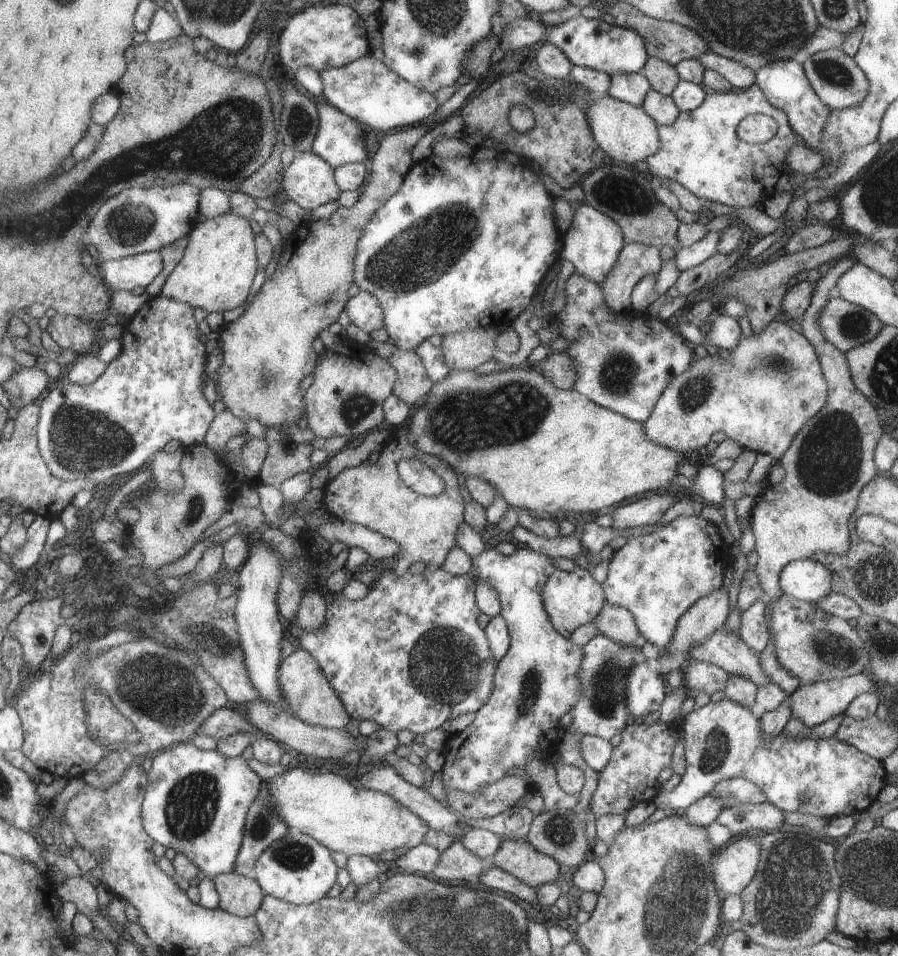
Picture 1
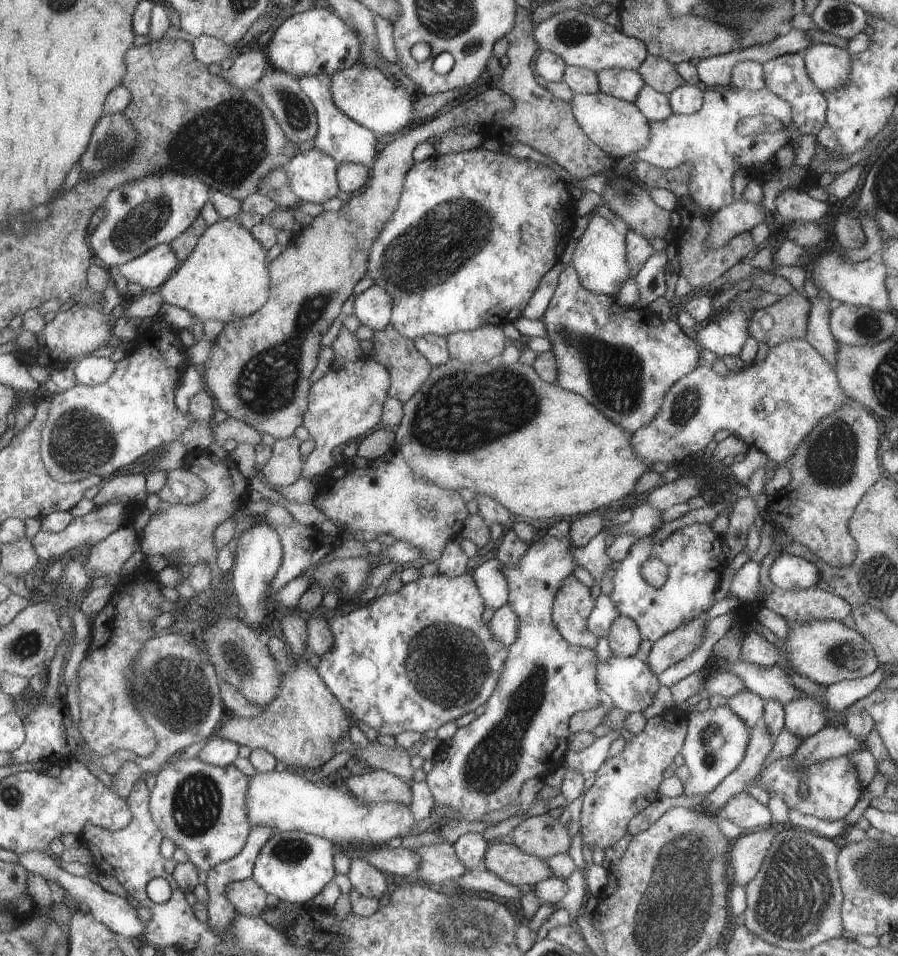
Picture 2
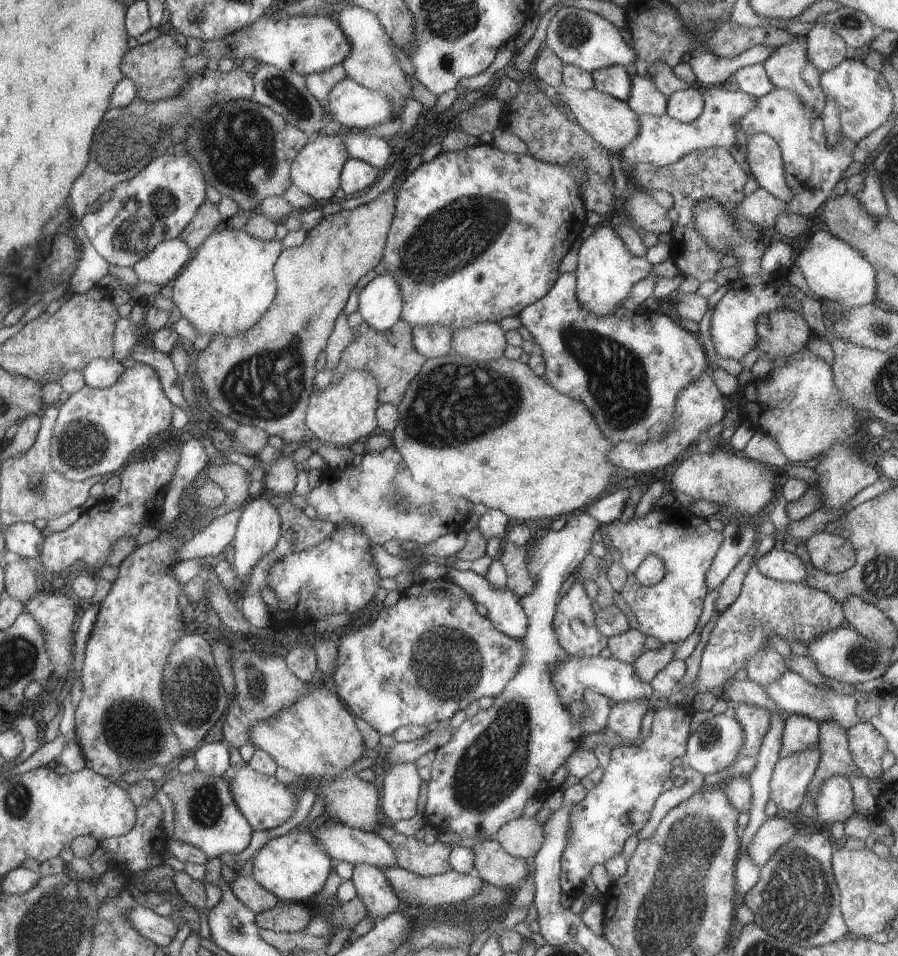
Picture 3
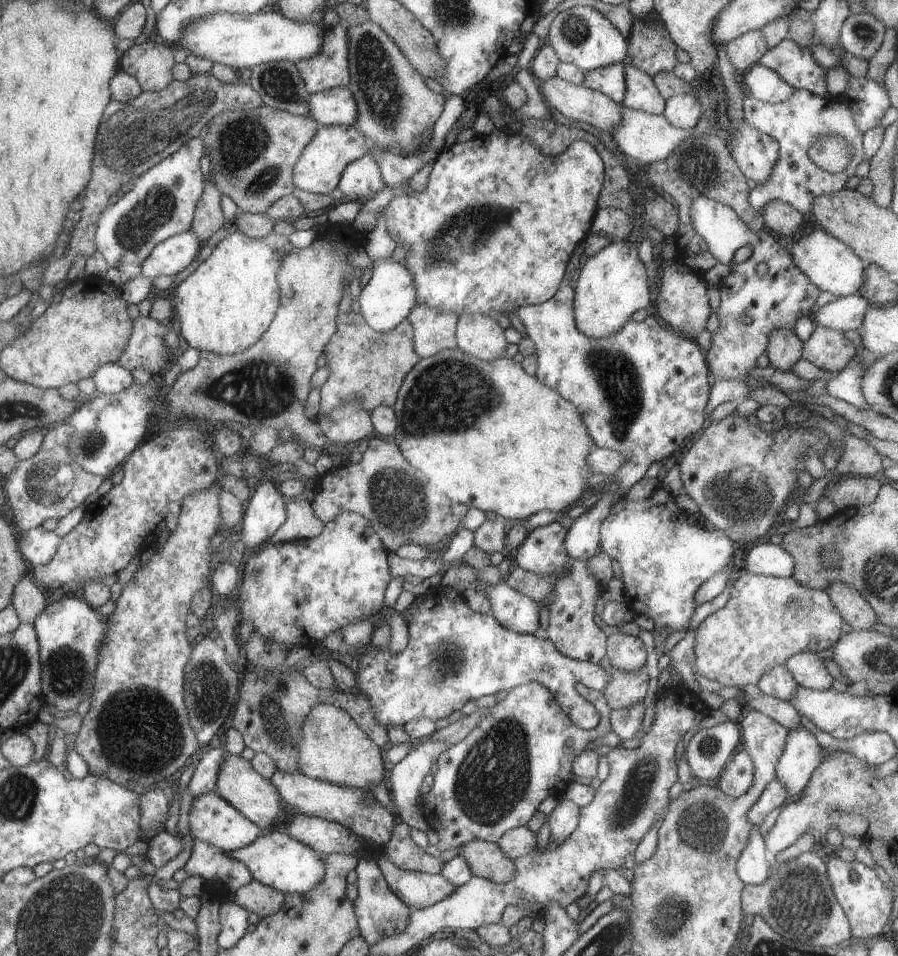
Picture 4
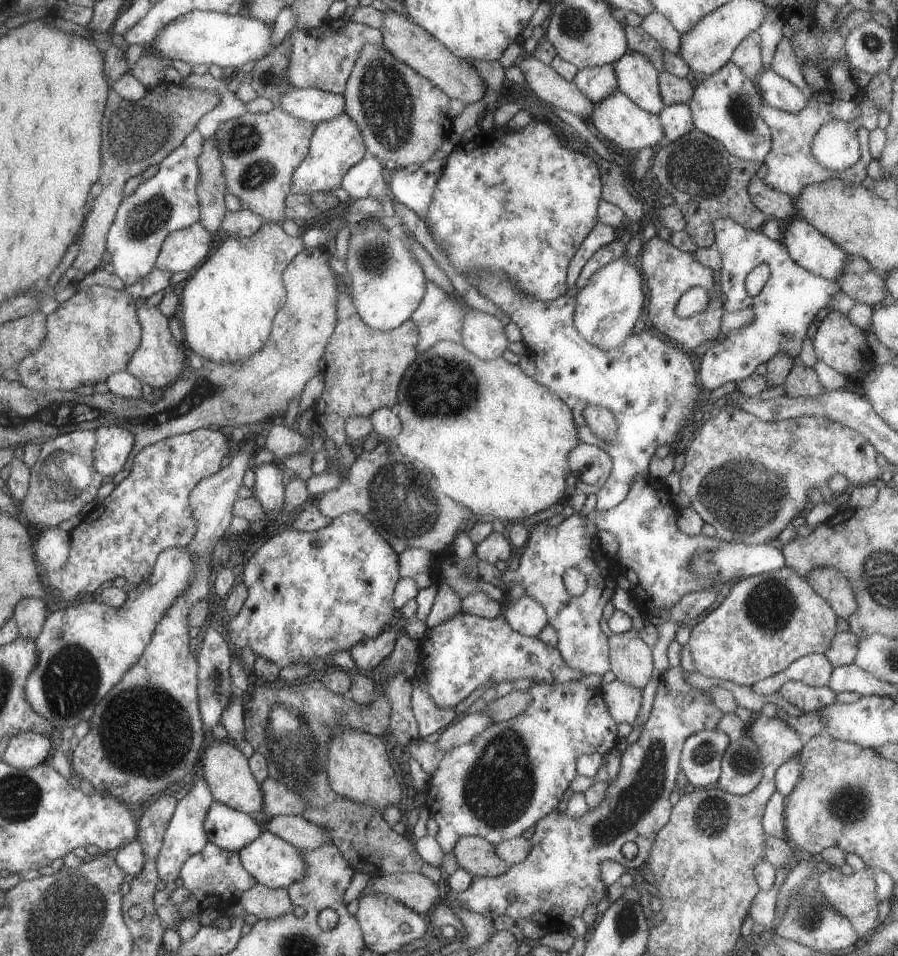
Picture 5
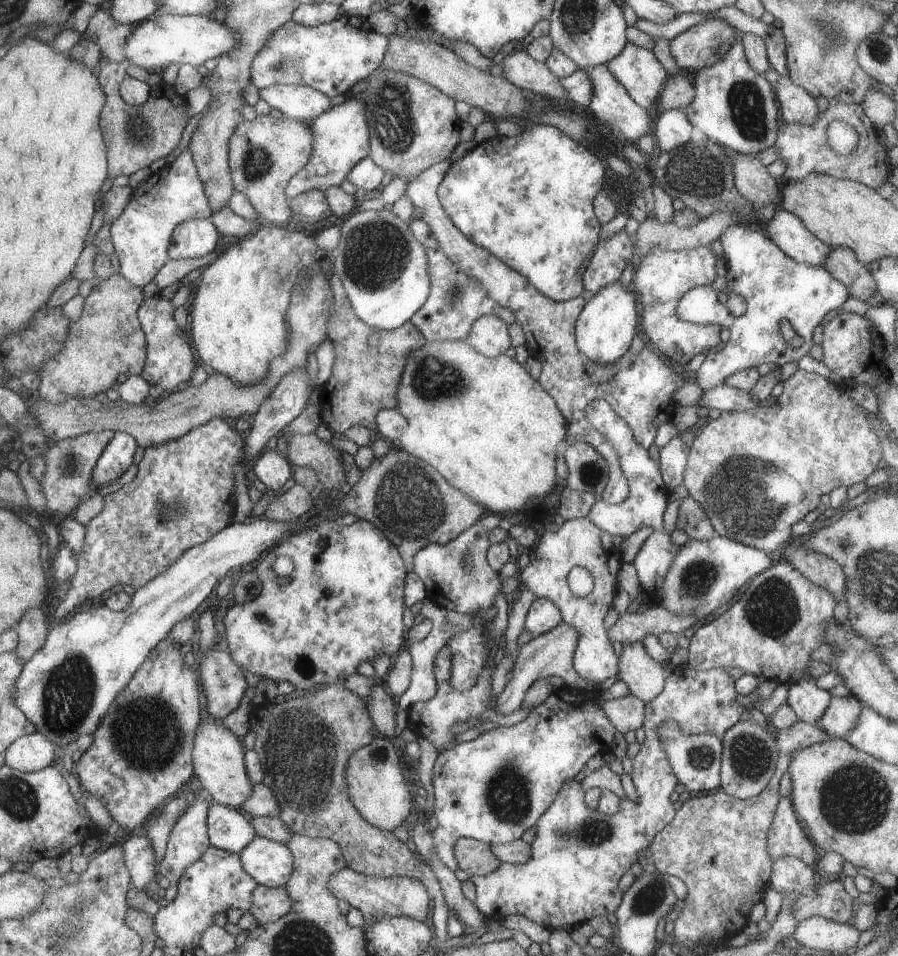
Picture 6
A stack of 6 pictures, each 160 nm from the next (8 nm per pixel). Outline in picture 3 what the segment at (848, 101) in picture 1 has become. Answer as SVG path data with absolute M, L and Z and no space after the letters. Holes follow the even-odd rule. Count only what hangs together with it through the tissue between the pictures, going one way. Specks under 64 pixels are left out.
M825 22L813 23L805 36L810 60L813 60L820 72L837 67L846 59L848 45Z

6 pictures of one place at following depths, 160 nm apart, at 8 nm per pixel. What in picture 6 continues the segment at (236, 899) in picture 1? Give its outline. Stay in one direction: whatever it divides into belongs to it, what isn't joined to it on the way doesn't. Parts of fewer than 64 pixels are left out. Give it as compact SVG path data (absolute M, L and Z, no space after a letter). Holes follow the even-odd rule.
M258 886L253 891L253 906L250 910L259 924L273 923L292 910L292 897L284 887Z

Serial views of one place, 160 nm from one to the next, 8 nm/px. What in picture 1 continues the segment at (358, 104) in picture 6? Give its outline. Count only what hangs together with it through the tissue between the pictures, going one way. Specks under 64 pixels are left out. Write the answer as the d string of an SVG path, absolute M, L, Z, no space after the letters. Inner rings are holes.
M314 152L296 154L293 162L284 167L281 188L288 199L310 211L327 202L338 200L342 191L336 181L336 169Z

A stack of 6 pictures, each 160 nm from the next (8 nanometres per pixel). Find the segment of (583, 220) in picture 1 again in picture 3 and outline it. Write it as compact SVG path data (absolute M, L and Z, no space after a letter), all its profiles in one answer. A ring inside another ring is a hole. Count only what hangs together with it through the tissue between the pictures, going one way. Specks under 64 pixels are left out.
M596 219L595 222L597 222L596 232L583 240L578 251L579 261L575 270L577 299L587 311L605 317L622 305L622 301L626 300L626 296L630 294L630 288L636 282L650 276L654 264L645 256L641 257L630 251L609 221Z

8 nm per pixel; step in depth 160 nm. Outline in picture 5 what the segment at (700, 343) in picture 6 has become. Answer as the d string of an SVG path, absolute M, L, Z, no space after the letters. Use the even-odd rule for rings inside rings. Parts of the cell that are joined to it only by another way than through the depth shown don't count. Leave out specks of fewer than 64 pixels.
M656 236L642 247L638 256L642 276L646 276L646 288L650 293L650 300L646 301L646 314L644 318L648 327L654 327L662 332L668 340L679 344L685 351L696 350L700 344L720 338L720 318L724 314L722 300L718 300L719 289L714 286L715 272L702 266L694 254L675 247L670 241ZM694 286L702 286L708 290L711 298L708 307L701 314L687 319L680 319L674 313L676 304L687 290Z

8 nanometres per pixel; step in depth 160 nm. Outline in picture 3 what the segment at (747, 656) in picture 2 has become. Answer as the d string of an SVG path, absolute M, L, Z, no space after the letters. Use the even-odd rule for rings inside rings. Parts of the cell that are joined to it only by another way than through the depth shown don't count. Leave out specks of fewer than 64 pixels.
M770 648L757 653L747 663L748 679L763 687L774 683L789 670L784 659L777 650Z

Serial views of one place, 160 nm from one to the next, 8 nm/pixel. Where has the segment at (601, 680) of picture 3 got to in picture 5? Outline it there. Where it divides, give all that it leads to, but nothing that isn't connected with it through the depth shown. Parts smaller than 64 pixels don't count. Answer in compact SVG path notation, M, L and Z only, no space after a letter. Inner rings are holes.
M460 611L449 621L428 628L422 639L421 660L427 668L429 693L439 707L454 708L481 686L494 687L507 680L532 678L540 683L578 681L585 674L570 668L558 649L538 637L526 637L510 626L503 616L494 620Z

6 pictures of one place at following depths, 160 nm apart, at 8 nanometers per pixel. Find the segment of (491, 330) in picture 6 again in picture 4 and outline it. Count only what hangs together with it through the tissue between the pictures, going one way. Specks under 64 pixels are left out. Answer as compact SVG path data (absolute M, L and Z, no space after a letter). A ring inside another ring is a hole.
M464 313L457 320L457 348L483 361L506 357L504 330L490 315Z

